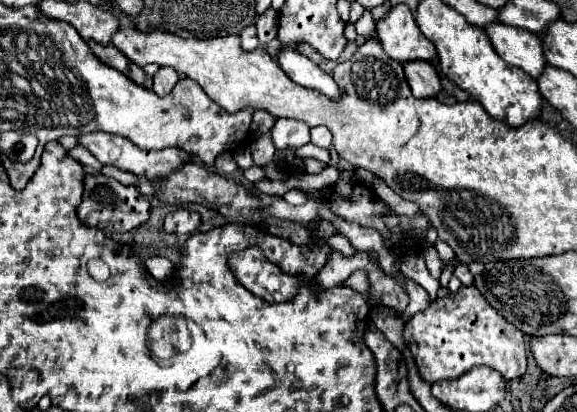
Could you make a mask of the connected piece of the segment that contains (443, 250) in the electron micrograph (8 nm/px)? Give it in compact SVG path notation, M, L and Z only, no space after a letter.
M437 239L434 247L438 251L439 257L443 263L456 263L457 260L454 251L449 245L441 239Z

